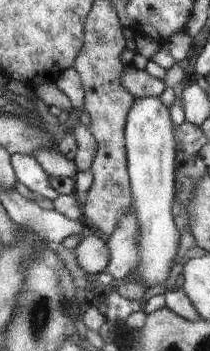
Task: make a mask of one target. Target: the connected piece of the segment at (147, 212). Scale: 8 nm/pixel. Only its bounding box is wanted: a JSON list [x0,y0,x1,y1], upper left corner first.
[124,96,180,287]

